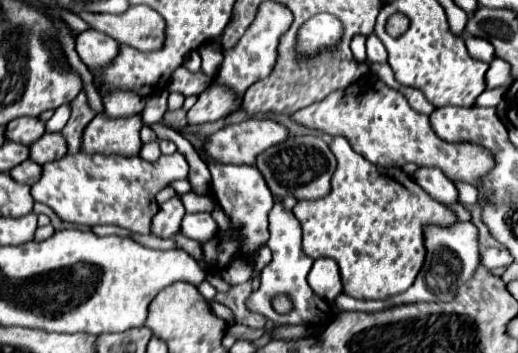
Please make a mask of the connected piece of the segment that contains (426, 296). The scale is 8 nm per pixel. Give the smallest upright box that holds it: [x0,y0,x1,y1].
[336,222,480,312]

